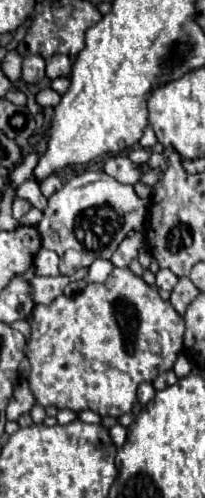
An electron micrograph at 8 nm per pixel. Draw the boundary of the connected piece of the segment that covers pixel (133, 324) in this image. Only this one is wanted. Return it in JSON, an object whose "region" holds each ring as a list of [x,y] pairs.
{"region":[[[113,268],[101,284],[87,284],[75,296],[57,296],[51,304],[35,304],[27,316],[31,338],[27,342],[30,362],[29,388],[41,406],[67,408],[73,412],[93,410],[99,416],[119,418],[127,414],[137,400],[135,390],[141,382],[153,382],[157,374],[173,368],[183,348],[185,320],[177,314],[169,300],[163,300],[157,288],[149,286],[129,268]]]}

